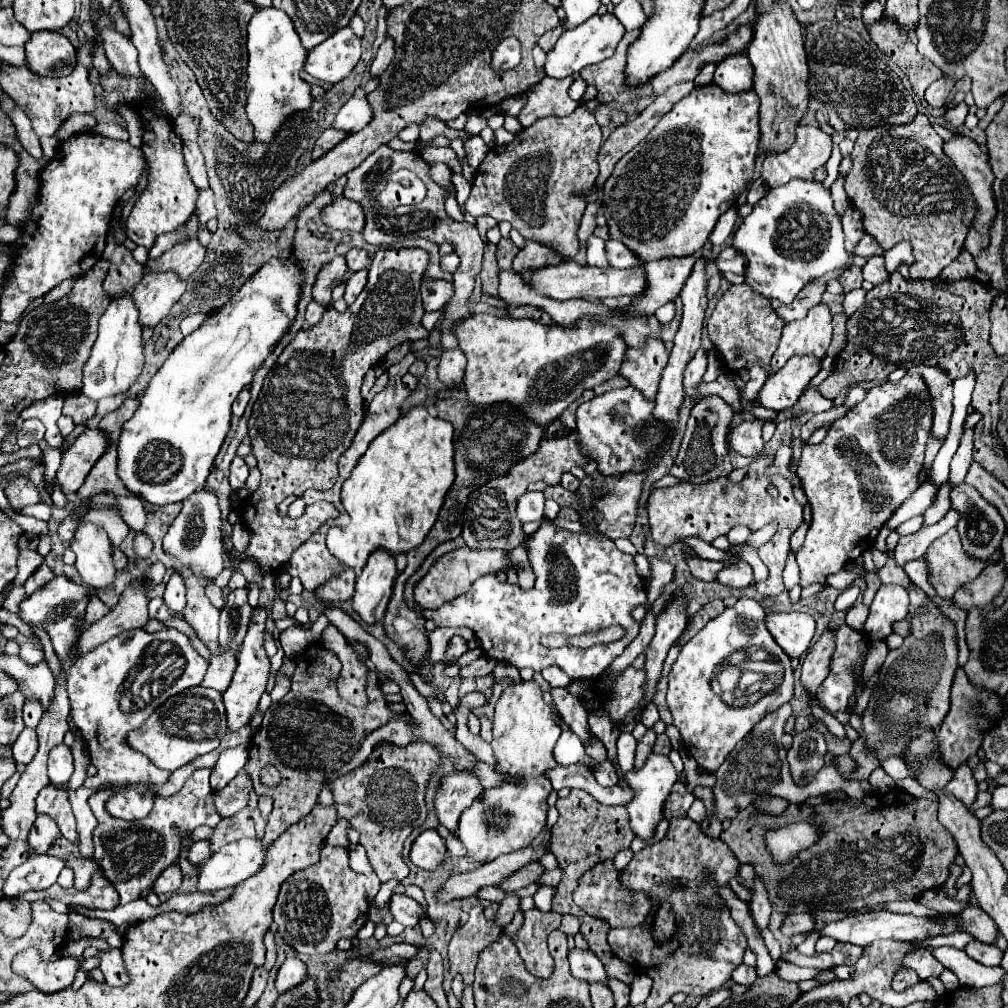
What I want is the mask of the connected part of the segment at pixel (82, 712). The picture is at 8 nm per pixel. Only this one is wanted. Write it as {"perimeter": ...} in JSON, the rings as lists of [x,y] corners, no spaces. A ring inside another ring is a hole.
{"perimeter":[[[175,628],[155,634],[127,630],[77,658],[67,676],[71,718],[83,744],[97,768],[95,776],[85,778],[85,788],[113,790],[105,808],[111,816],[123,820],[139,820],[147,816],[159,796],[153,788],[169,780],[169,772],[157,768],[127,744],[127,732],[139,728],[155,708],[185,688],[199,686],[207,670],[207,662],[193,650],[189,638]]]}

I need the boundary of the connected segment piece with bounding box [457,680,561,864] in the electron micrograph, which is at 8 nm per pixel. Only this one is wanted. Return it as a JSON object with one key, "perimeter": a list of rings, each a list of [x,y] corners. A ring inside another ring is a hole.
{"perimeter":[[[517,682],[505,688],[493,714],[495,770],[507,776],[501,786],[489,788],[477,798],[459,820],[457,836],[467,848],[471,864],[487,864],[501,854],[529,846],[547,826],[547,796],[553,792],[545,772],[557,766],[553,756],[561,728],[553,722],[549,706],[541,698],[537,682]]]}

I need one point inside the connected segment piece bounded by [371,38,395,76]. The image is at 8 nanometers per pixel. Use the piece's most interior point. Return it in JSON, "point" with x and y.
{"point":[386,52]}

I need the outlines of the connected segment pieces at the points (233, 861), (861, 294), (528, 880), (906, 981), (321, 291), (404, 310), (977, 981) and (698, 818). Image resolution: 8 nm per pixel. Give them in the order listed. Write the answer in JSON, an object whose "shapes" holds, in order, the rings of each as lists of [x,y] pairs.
{"shapes":[[[[243,838],[223,846],[203,864],[199,872],[199,890],[213,892],[251,878],[263,868],[267,848],[269,846],[265,846],[261,838]]],[[[863,288],[845,294],[845,300],[843,300],[843,312],[845,312],[847,316],[851,316],[851,314],[863,304],[863,300],[865,300],[865,290],[863,290]]],[[[533,862],[533,864],[527,864],[521,868],[521,872],[509,876],[507,880],[503,880],[499,886],[505,888],[505,892],[515,892],[519,888],[525,888],[529,884],[535,884],[543,874],[543,866],[539,862]]],[[[901,968],[901,970],[897,970],[897,974],[895,974],[895,978],[893,978],[893,990],[895,990],[895,992],[897,992],[897,990],[905,990],[905,988],[917,984],[917,982],[919,982],[919,976],[917,976],[915,970],[911,970],[911,968]]],[[[337,256],[335,260],[327,262],[317,276],[317,282],[313,288],[313,300],[323,306],[329,306],[331,290],[339,286],[345,280],[345,276],[347,276],[347,264],[343,256]]],[[[423,248],[377,250],[377,252],[375,252],[375,258],[373,258],[373,264],[371,264],[371,270],[369,270],[367,286],[363,288],[363,292],[359,294],[359,298],[355,300],[355,304],[349,306],[347,312],[343,312],[343,314],[339,314],[339,312],[333,310],[333,308],[327,308],[327,312],[323,314],[321,322],[319,322],[317,326],[309,328],[309,330],[301,330],[301,332],[295,336],[295,340],[283,350],[283,354],[279,356],[275,368],[267,374],[267,378],[265,378],[265,382],[263,382],[263,390],[261,390],[261,394],[259,394],[259,400],[253,404],[253,414],[251,414],[251,418],[249,418],[249,438],[251,438],[251,446],[253,446],[253,456],[257,458],[259,470],[261,470],[261,488],[257,490],[257,494],[253,494],[253,498],[247,500],[249,506],[243,506],[243,512],[241,512],[243,524],[251,530],[251,542],[249,542],[249,548],[247,548],[247,552],[245,552],[243,556],[255,558],[255,560],[259,562],[259,566],[261,566],[265,572],[277,572],[281,566],[285,566],[287,560],[291,558],[291,554],[293,554],[301,544],[307,542],[305,536],[311,538],[313,532],[319,530],[319,526],[323,526],[327,520],[337,518],[337,516],[341,514],[341,512],[339,512],[333,504],[329,504],[329,502],[315,502],[313,506],[307,506],[305,514],[303,514],[299,520],[291,520],[291,523],[287,523],[288,521],[286,521],[286,519],[281,518],[281,516],[277,514],[277,504],[283,502],[287,496],[303,496],[305,490],[309,490],[309,488],[315,488],[315,490],[331,490],[333,484],[337,482],[337,476],[339,476],[339,474],[337,474],[337,460],[339,460],[339,456],[349,448],[349,444],[351,444],[351,440],[353,440],[357,428],[359,428],[361,422],[363,422],[361,382],[363,382],[365,372],[367,372],[371,366],[375,366],[375,364],[385,356],[385,352],[389,352],[389,350],[391,350],[393,346],[397,346],[399,342],[405,342],[405,340],[421,340],[421,338],[427,338],[427,336],[429,336],[429,332],[421,326],[421,316],[425,314],[425,310],[423,310],[423,304],[421,304],[421,292],[419,292],[421,282],[423,282],[423,274],[425,274],[427,266],[429,266],[429,252],[423,250]]],[[[941,946],[941,948],[935,948],[933,954],[945,968],[957,974],[961,986],[969,986],[969,988],[993,986],[993,984],[1003,984],[1003,980],[1007,978],[1007,970],[1003,970],[1001,966],[987,968],[971,960],[971,956],[967,956],[967,952],[963,950]]],[[[697,799],[689,809],[687,816],[697,824],[701,824],[707,816],[706,807],[700,799]]]]}

